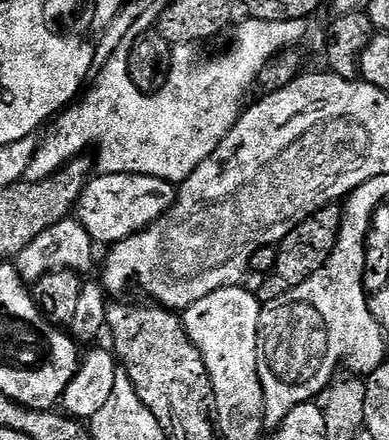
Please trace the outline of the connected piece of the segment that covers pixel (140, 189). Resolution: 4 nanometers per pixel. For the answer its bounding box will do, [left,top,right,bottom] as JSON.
[74,174,176,246]

